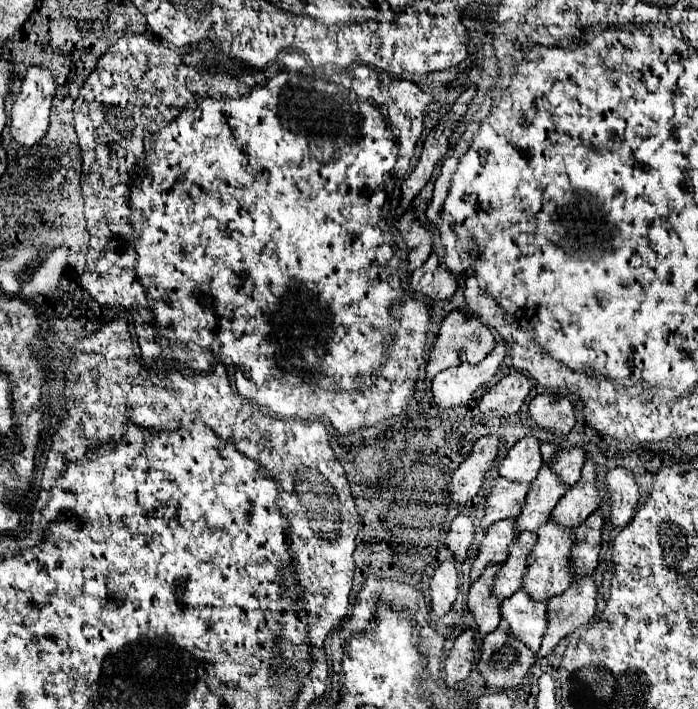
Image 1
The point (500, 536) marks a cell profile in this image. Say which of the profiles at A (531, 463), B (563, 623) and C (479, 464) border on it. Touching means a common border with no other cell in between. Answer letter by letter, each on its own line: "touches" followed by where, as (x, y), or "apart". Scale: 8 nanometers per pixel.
A: apart
B: apart
C: apart

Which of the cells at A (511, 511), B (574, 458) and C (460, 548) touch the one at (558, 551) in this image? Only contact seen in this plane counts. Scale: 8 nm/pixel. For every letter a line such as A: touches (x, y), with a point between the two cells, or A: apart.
A: apart
B: apart
C: apart

